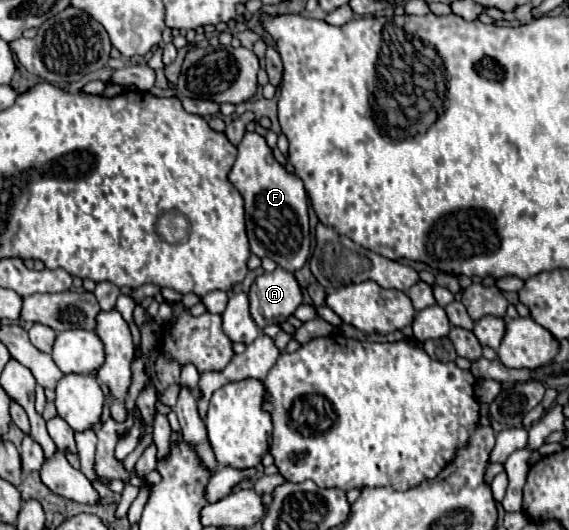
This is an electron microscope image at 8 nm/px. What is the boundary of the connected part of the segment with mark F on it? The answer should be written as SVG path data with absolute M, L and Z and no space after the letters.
M247 132L237 146L239 154L229 172L229 182L239 190L245 200L247 238L251 252L259 258L271 258L279 268L295 274L309 258L309 204L303 182L289 174L275 158L265 138L257 132Z

